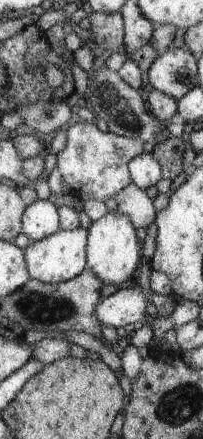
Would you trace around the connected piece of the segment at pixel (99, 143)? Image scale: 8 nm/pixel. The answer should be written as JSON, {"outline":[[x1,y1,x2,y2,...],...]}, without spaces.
{"outline":[[77,122,66,131,66,146,57,154,57,166,62,175,63,182,72,189,72,194,82,201,97,200,103,203,107,199,118,195,122,189,126,189,132,182,129,163,138,155,144,152,144,141,136,139,136,137,124,137,111,133,101,124,95,122,88,124,87,122]]}

